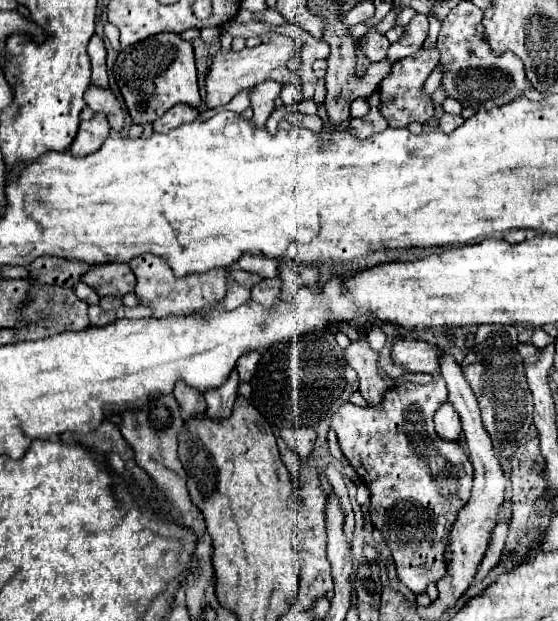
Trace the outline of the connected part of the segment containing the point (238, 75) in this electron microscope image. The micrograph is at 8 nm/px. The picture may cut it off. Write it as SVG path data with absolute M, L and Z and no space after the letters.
M269 32L269 40L255 46L255 48L245 48L241 52L229 52L223 54L221 50L217 52L213 66L207 74L207 106L209 108L217 108L217 106L225 106L227 102L231 102L231 98L245 90L251 88L259 82L265 80L275 80L275 82L285 82L285 66L287 62L305 46L305 42L301 40L293 40L291 36L279 34L279 32Z

